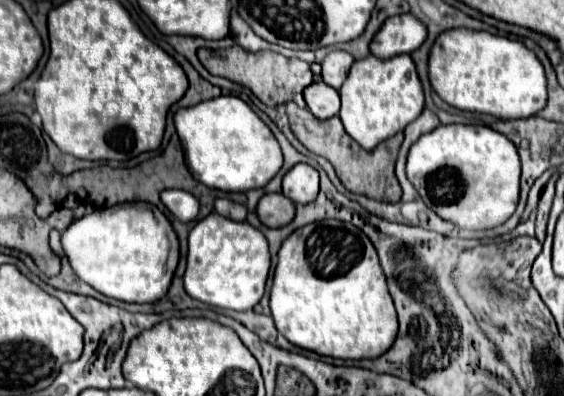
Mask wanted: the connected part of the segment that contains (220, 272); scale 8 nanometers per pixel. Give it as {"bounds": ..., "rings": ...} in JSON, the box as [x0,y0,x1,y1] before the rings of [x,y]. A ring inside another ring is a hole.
{"bounds":[184,213,270,311],"rings":[[[210,213],[194,225],[188,235],[188,257],[184,273],[184,289],[190,297],[220,309],[248,311],[264,295],[270,271],[270,251],[264,235],[248,225]]]}

